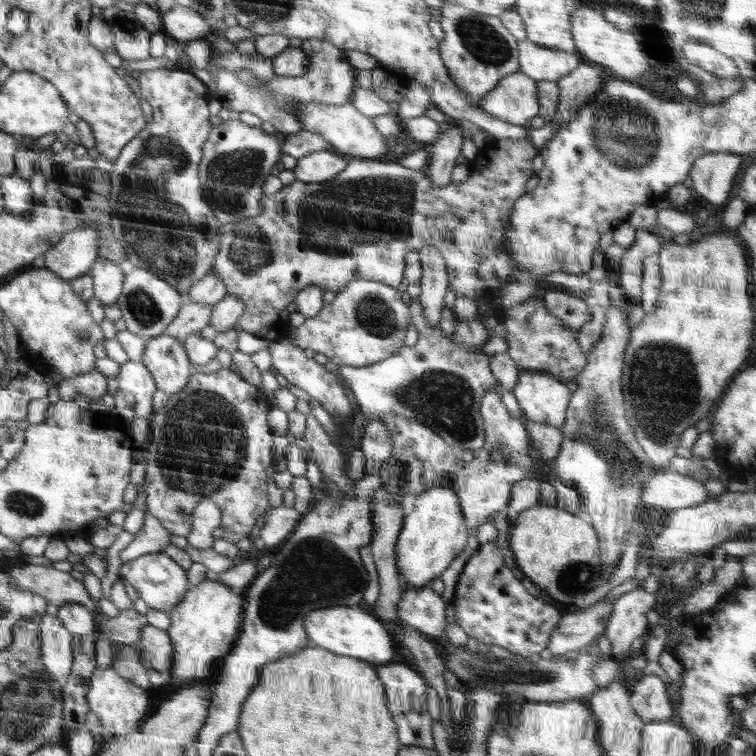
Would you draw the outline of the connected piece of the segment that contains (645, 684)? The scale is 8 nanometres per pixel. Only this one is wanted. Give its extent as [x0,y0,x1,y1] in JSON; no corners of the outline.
[630,675,674,722]

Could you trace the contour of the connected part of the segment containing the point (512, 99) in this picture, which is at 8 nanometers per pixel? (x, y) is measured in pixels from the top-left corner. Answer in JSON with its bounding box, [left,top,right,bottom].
[480,72,539,127]

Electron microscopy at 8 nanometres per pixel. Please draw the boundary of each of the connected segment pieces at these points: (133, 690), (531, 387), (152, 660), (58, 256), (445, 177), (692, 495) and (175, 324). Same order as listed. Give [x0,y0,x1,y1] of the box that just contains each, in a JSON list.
[[87,667,151,735],[512,370,571,430],[137,625,173,675],[43,224,99,280],[425,121,463,188],[642,469,718,510],[163,302,212,340]]

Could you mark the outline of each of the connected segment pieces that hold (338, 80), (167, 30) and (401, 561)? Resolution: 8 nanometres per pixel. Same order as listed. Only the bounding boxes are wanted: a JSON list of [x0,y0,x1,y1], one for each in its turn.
[[214,39,356,136],[161,6,211,40],[395,480,468,587]]

